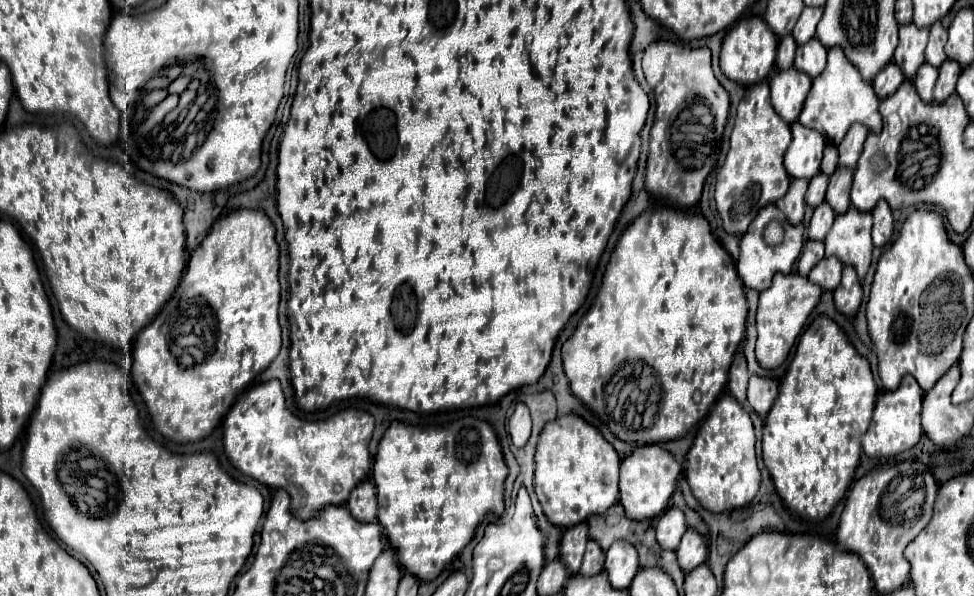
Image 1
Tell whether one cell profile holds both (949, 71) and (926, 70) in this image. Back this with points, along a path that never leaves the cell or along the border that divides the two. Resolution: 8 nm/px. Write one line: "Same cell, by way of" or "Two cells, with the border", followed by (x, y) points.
Two cells, with the border (933, 102), (933, 90), (939, 75), (938, 68)

